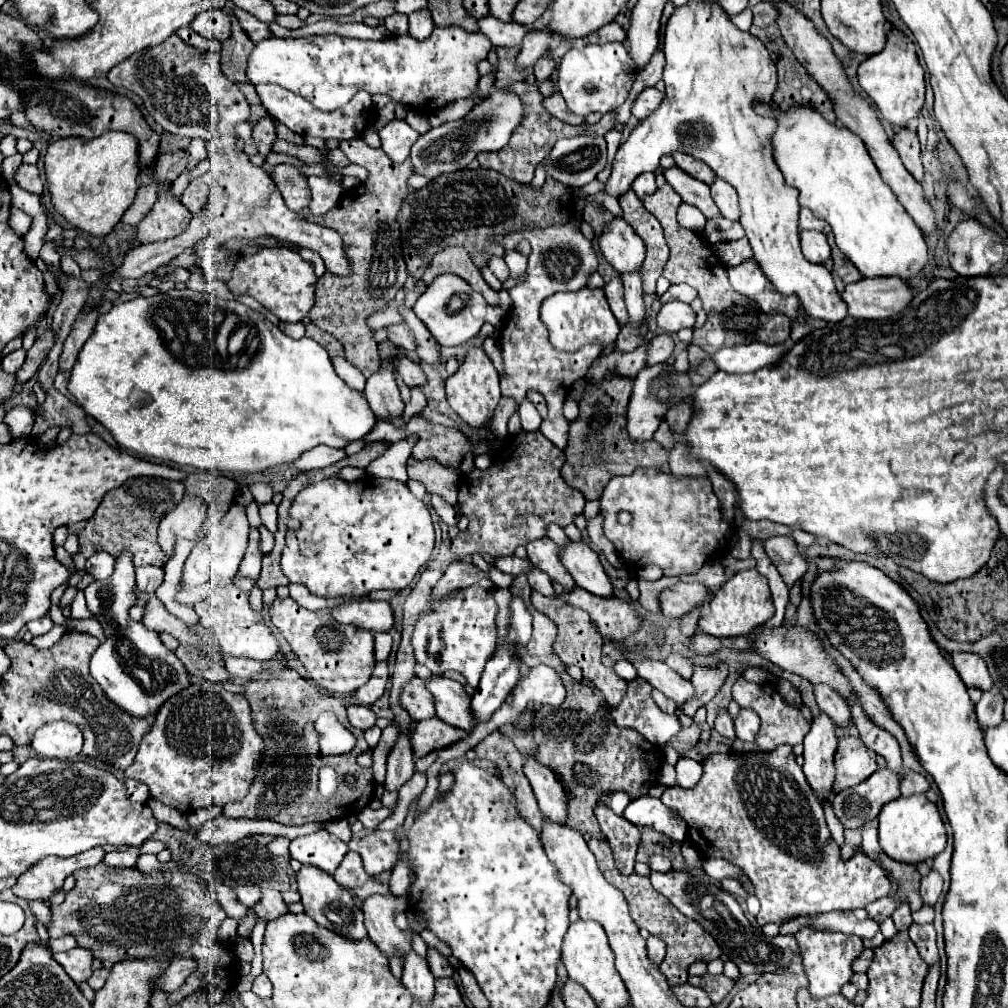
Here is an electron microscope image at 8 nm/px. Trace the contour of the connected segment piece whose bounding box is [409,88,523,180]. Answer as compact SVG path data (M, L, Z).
M495 88L495 92L485 102L477 104L465 118L441 124L437 128L431 128L427 134L419 136L409 156L413 172L433 180L443 172L455 172L459 168L467 168L467 164L477 156L477 152L501 150L509 142L511 132L519 126L521 116L523 116L523 102L513 92Z

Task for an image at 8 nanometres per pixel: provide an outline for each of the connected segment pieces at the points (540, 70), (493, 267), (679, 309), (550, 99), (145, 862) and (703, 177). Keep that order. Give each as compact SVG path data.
M545 52L543 58L539 58L539 60L535 62L535 76L537 76L537 82L549 80L549 76L553 74L553 70L555 70L553 58L549 58L549 52Z
M491 258L488 267L500 281L507 280L510 276L510 271L503 258Z
M667 302L663 304L659 316L657 316L657 326L663 328L665 332L679 332L681 328L693 328L695 324L695 310L685 304L685 302Z
M553 92L551 96L545 96L545 110L553 112L555 118L559 118L559 120L563 120L563 122L567 122L567 124L583 124L583 118L581 118L581 116L571 114L571 112L567 110L567 104L565 104L565 100L561 98L559 92Z
M141 854L139 856L139 862L137 862L137 868L141 870L141 872L153 872L153 870L167 870L167 868L181 868L181 870L187 870L187 868L183 868L183 866L179 866L177 862L167 862L167 864L161 864L157 858L155 858L155 854Z
M675 152L675 154L671 154L671 156L675 158L677 166L679 166L683 172L687 172L689 176L693 176L693 178L697 178L697 180L701 180L701 182L705 182L705 184L711 184L711 182L717 178L717 176L713 174L713 170L711 170L709 166L705 166L705 162L697 160L697 158L689 156L689 154Z

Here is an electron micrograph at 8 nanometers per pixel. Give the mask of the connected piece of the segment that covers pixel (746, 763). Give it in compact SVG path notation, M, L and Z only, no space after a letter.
M779 746L777 750L771 752L741 752L741 754L709 754L703 758L703 776L697 782L697 786L685 790L685 788L667 788L661 794L661 802L673 810L679 812L679 816L685 820L687 828L689 828L689 842L697 848L697 852L701 854L701 858L723 858L729 860L733 864L737 864L753 882L755 886L755 896L761 902L761 912L757 914L757 922L763 926L767 922L781 922L787 918L795 918L795 916L815 916L815 914L825 914L825 912L833 912L833 910L853 910L853 908L865 908L867 904L883 898L885 894L889 894L891 890L891 882L889 878L885 878L885 872L881 870L881 866L877 866L871 858L867 858L865 854L857 854L855 858L851 858L849 862L841 862L839 858L839 846L835 844L835 840L829 834L825 816L823 816L823 806L819 804L817 796L813 794L811 786L805 780L805 774L801 770L801 766L795 762L795 754L791 750L791 746Z

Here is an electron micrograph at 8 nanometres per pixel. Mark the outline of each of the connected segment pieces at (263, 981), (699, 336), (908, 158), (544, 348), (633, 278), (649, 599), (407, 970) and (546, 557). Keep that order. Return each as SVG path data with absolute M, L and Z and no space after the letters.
M259 974L259 976L255 978L255 982L253 982L253 992L255 992L259 998L263 998L263 1000L269 1000L269 998L271 998L271 982L269 982L269 978L267 978L265 974Z
M669 184L657 188L657 192L647 196L643 200L643 204L661 222L661 226L665 230L665 240L669 246L669 262L665 264L663 276L671 284L685 282L685 284L693 286L697 290L699 298L703 300L703 310L707 312L707 322L705 322L705 326L693 330L691 344L703 348L711 356L723 346L737 346L737 344L751 344L751 342L765 342L765 344L787 342L787 338L791 334L791 320L783 314L765 314L755 302L741 298L741 294L731 290L729 280L723 274L725 266L721 264L721 260L717 258L713 248L707 246L697 232L687 230L677 222L675 216L677 216L677 208L681 204L681 196Z
M905 128L905 130L897 130L893 136L893 146L897 148L901 162L905 164L905 168L909 170L909 174L921 182L923 178L923 166L921 166L921 158L919 158L919 138L917 132Z
M573 224L549 226L549 228L535 228L535 230L515 230L507 234L494 234L493 240L505 249L515 249L521 240L531 242L531 256L529 256L529 276L525 282L517 284L509 290L513 300L513 308L505 318L505 326L501 332L501 352L507 376L501 378L501 394L515 398L521 402L527 390L537 390L545 396L549 416L541 424L541 432L561 450L569 438L569 420L563 416L563 402L567 390L573 382L583 378L593 364L593 360L603 352L603 346L589 344L575 352L559 352L551 346L549 334L545 324L539 318L539 308L545 298L557 292L571 292L581 290L587 284L587 278L597 270L597 254L593 250L591 240L587 240L581 230Z
M641 268L633 270L633 274L621 274L621 280L625 284L625 304L629 310L629 324L639 326L645 316L643 290L641 290Z
M663 576L655 582L649 582L649 580L643 580L643 578L637 578L639 582L639 590L641 590L641 596L639 596L639 602L643 604L643 608L647 610L655 610L659 612L659 594L665 586L673 586L677 584L677 578L669 578L669 576Z
M413 948L409 950L409 954L405 954L401 982L409 988L413 998L417 998L421 1004L429 1004L429 1000L433 998L435 978L429 970L427 960L423 956L417 956Z
M539 538L527 544L527 554L533 566L537 566L541 572L545 572L553 582L573 588L573 576L561 566L561 558L557 558L557 544L549 538Z

